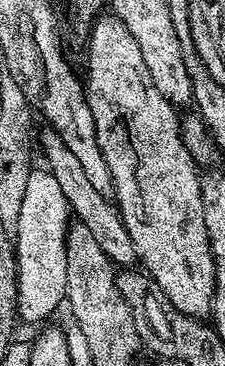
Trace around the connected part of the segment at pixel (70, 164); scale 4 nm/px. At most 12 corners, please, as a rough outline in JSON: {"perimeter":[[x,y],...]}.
{"perimeter":[[51,128],[46,169],[114,267],[138,265],[121,213]]}

